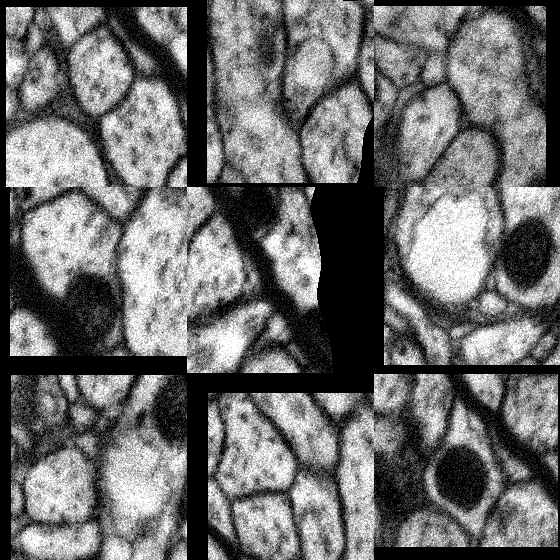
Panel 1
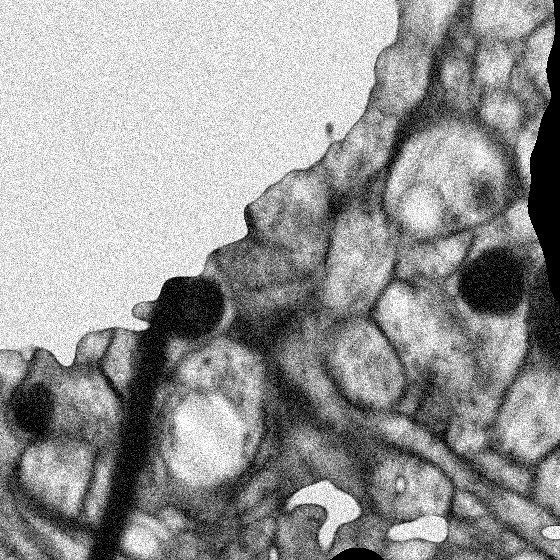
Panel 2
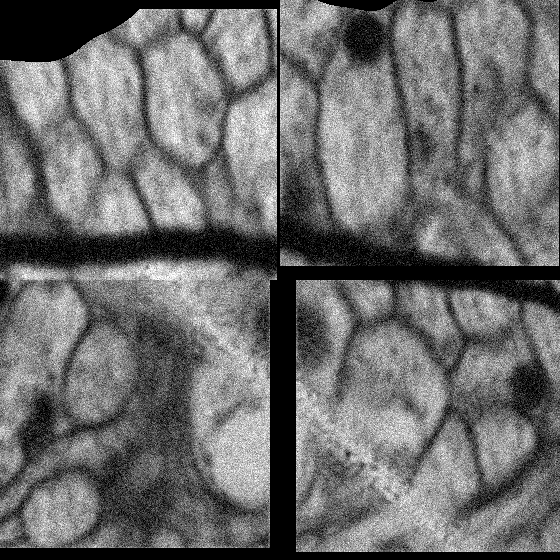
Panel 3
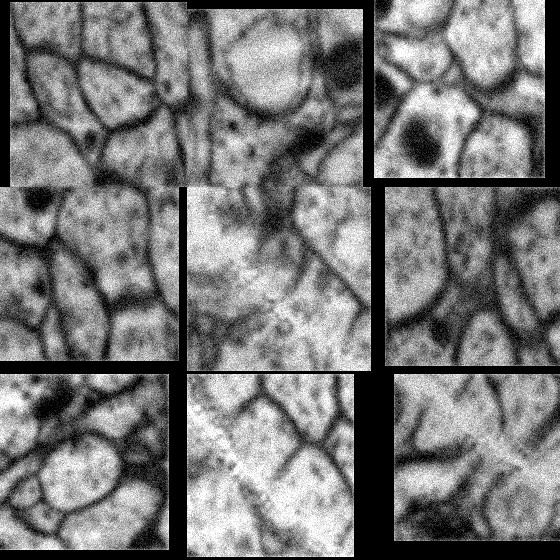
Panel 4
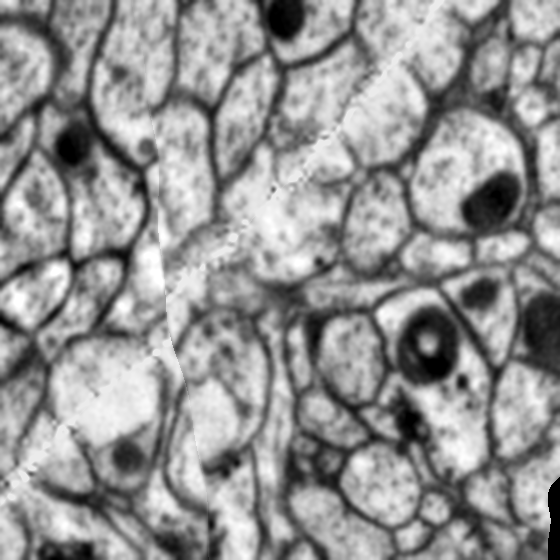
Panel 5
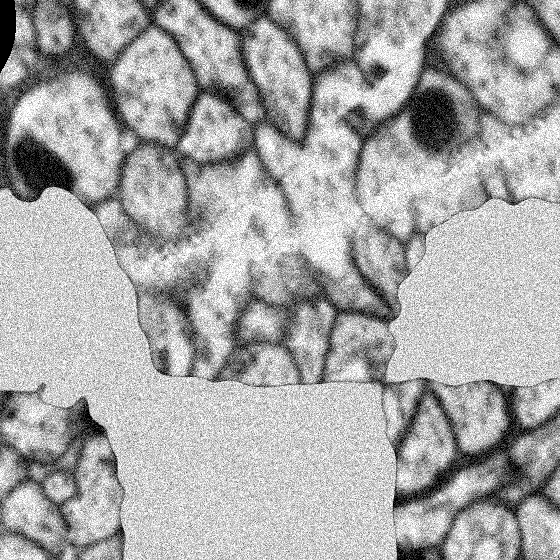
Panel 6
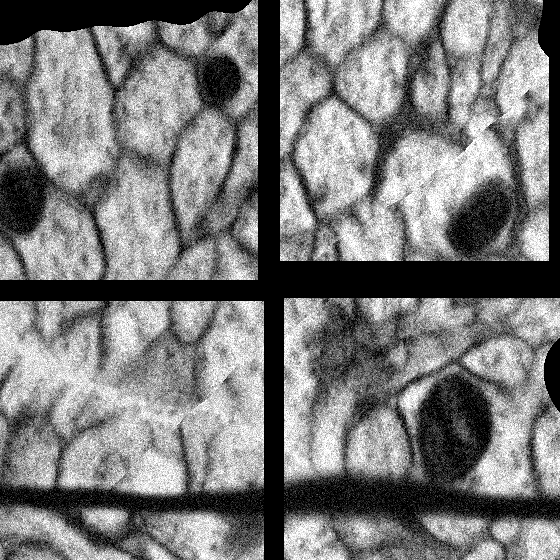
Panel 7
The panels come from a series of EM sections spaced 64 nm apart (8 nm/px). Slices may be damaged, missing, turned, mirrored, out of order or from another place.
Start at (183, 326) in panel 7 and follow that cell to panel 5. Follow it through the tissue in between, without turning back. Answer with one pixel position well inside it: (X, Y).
(235, 200)

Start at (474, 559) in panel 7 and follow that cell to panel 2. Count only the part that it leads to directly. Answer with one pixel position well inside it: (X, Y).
(459, 534)

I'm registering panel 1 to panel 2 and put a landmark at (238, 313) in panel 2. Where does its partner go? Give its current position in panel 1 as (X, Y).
(420, 479)

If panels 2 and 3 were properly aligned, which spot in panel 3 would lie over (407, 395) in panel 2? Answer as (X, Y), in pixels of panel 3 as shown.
(59, 412)

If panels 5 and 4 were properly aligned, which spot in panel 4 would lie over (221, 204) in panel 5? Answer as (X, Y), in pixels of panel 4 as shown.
(285, 207)

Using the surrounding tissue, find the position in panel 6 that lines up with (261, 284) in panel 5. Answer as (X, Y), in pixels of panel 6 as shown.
(222, 317)

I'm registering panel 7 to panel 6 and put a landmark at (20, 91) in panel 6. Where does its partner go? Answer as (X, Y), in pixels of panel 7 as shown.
(496, 138)

